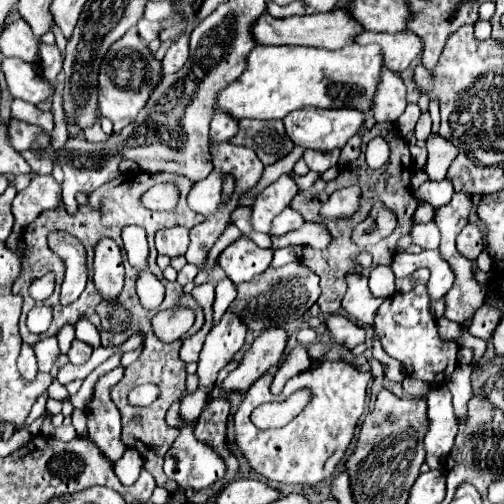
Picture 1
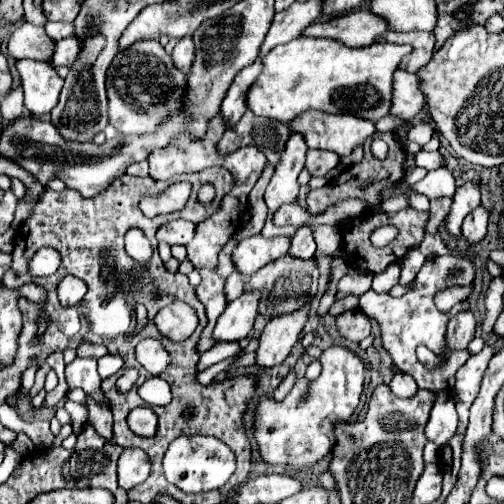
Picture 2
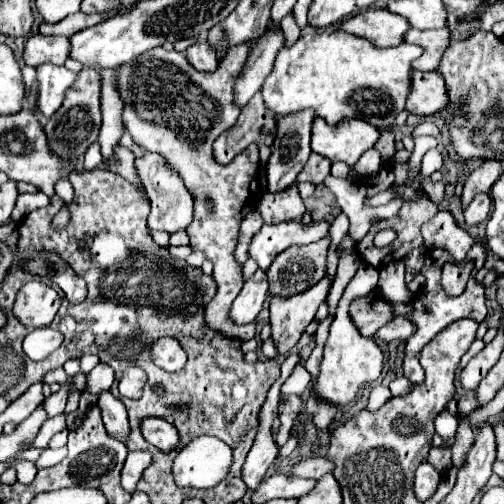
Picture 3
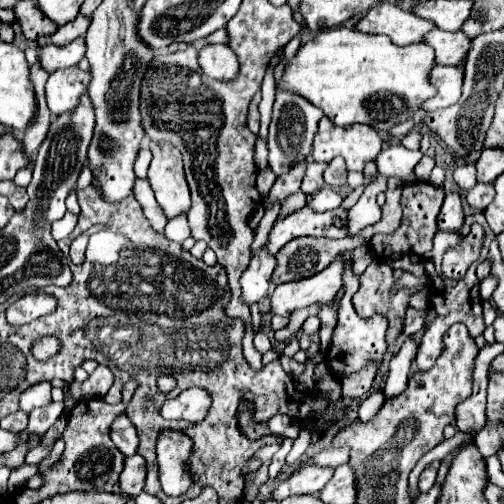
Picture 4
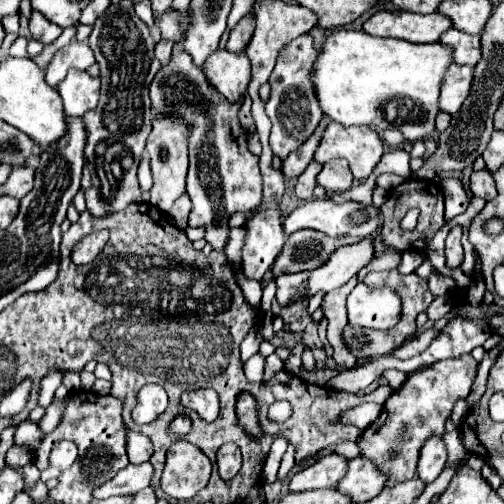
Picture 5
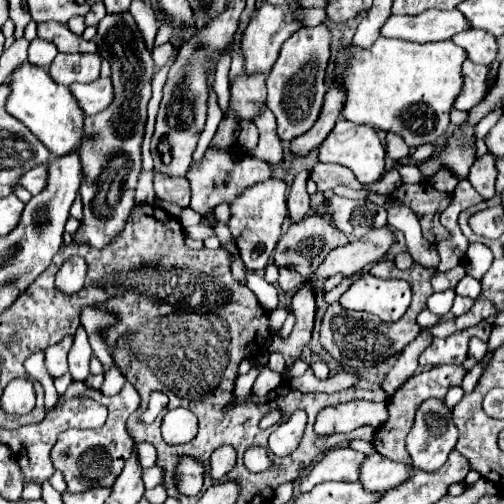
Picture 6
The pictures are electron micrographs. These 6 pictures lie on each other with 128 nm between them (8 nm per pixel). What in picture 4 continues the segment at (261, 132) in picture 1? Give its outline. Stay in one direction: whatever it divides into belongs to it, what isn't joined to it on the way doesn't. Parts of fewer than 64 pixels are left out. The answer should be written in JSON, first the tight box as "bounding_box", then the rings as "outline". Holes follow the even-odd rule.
{"bounding_box":[246,92,260,134],"outline":[[[260,92],[254,94],[254,98],[252,98],[252,102],[250,102],[250,108],[248,108],[248,122],[246,122],[246,126],[248,126],[248,130],[254,132],[254,134],[258,134],[258,128],[260,128],[258,104],[260,104]]]}

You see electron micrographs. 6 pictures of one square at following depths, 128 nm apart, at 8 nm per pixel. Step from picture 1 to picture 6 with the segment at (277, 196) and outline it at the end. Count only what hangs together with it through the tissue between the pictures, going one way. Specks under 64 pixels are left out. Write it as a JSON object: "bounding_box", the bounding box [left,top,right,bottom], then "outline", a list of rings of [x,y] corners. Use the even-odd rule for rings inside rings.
{"bounding_box":[266,24,330,142],"outline":[[[324,24],[312,30],[300,28],[282,44],[280,56],[266,80],[266,88],[268,88],[266,106],[276,116],[276,124],[278,124],[276,130],[280,140],[290,142],[298,138],[300,134],[308,132],[318,120],[322,100],[326,94],[324,74],[326,74],[328,58],[330,58],[330,32]]]}

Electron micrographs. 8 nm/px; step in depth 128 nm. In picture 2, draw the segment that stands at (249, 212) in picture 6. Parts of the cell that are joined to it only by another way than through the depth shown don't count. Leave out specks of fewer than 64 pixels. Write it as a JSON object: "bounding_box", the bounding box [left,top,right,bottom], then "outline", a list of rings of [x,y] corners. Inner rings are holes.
{"bounding_box":[212,292,260,342],"outline":[[[252,292],[252,294],[240,296],[234,302],[230,302],[226,310],[222,312],[222,316],[218,318],[212,338],[216,342],[240,342],[248,338],[254,326],[258,300],[260,300],[260,294]]]}

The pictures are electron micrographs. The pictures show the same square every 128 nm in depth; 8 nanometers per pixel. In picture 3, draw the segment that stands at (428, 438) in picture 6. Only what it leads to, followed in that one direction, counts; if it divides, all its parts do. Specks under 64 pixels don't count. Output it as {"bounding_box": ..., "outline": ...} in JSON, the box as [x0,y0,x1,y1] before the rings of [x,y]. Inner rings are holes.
{"bounding_box":[414,464,440,502],"outline":[[[420,464],[416,470],[416,480],[414,480],[414,492],[420,502],[426,502],[438,488],[440,474],[432,464]]]}

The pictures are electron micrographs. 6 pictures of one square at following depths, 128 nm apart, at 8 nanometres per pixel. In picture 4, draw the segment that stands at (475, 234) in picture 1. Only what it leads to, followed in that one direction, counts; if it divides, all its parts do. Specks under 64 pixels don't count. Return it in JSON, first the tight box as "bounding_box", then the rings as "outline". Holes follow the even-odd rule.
{"bounding_box":[466,184,494,212],"outline":[[[476,184],[466,194],[466,202],[478,212],[486,210],[486,206],[492,202],[492,198],[494,198],[494,186],[492,184]]]}

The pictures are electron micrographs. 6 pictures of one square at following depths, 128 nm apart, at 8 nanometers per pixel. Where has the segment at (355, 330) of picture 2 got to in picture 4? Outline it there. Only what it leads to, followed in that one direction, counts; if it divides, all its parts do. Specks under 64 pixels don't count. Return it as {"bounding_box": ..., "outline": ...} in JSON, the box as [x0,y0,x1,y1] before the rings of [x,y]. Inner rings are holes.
{"bounding_box":[352,258,428,344],"outline":[[[374,258],[370,262],[370,266],[366,268],[366,272],[362,274],[362,284],[358,288],[358,292],[352,296],[352,304],[356,306],[356,312],[362,316],[362,318],[368,318],[368,316],[374,316],[374,314],[382,314],[386,320],[388,320],[388,334],[386,334],[386,342],[392,344],[400,332],[402,332],[402,322],[404,322],[404,314],[408,310],[408,298],[426,288],[428,286],[428,280],[420,280],[418,276],[410,274],[410,272],[404,272],[400,280],[394,280],[392,278],[392,268],[386,266],[386,262]]]}

